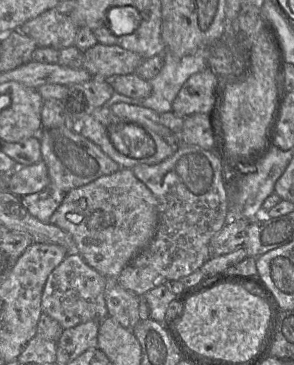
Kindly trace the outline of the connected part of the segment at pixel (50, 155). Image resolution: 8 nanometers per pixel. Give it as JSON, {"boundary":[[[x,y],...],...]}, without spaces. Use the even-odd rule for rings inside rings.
{"boundary":[[[42,127],[37,137],[40,141],[42,161],[48,169],[50,186],[64,193],[86,185],[101,176],[113,174],[122,168],[98,145],[73,129],[67,127],[44,129]]]}

